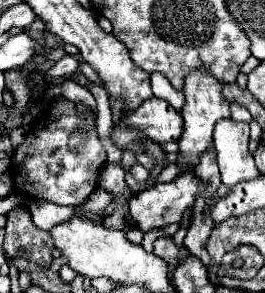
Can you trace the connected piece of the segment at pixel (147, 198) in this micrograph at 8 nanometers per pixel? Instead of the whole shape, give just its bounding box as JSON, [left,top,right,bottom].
[129,172,199,232]

